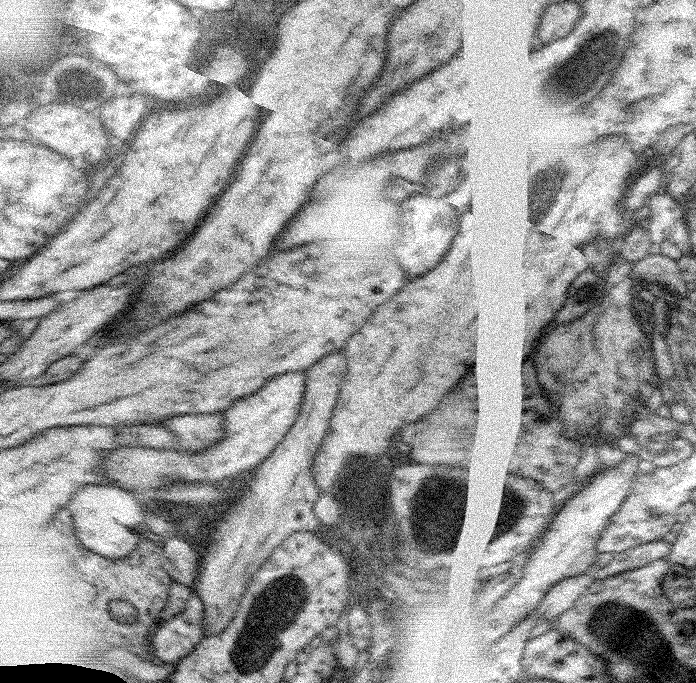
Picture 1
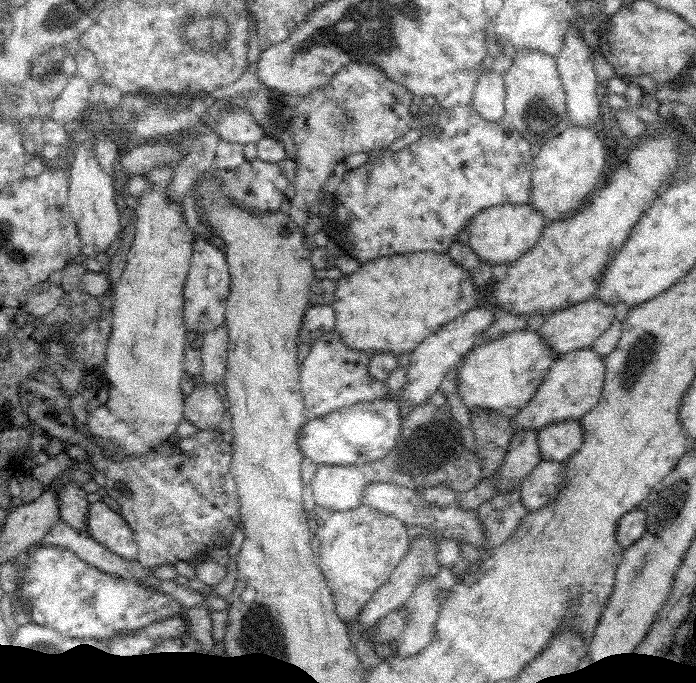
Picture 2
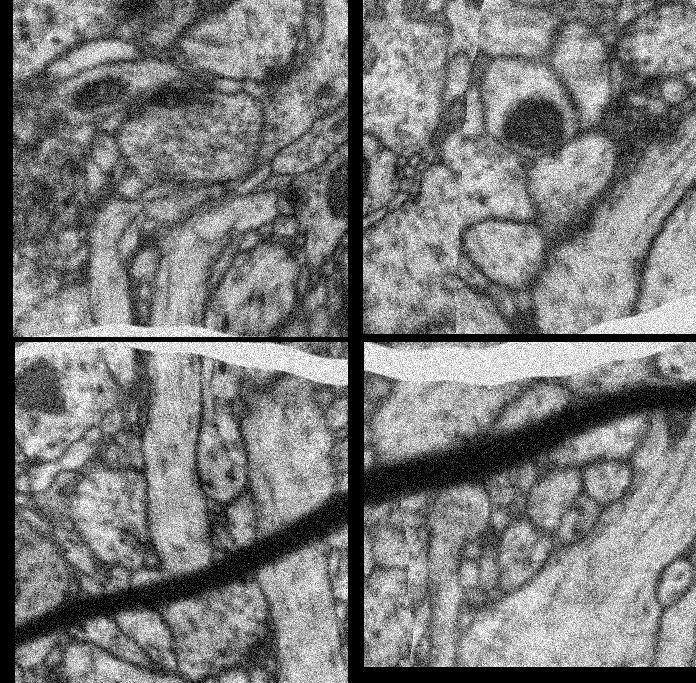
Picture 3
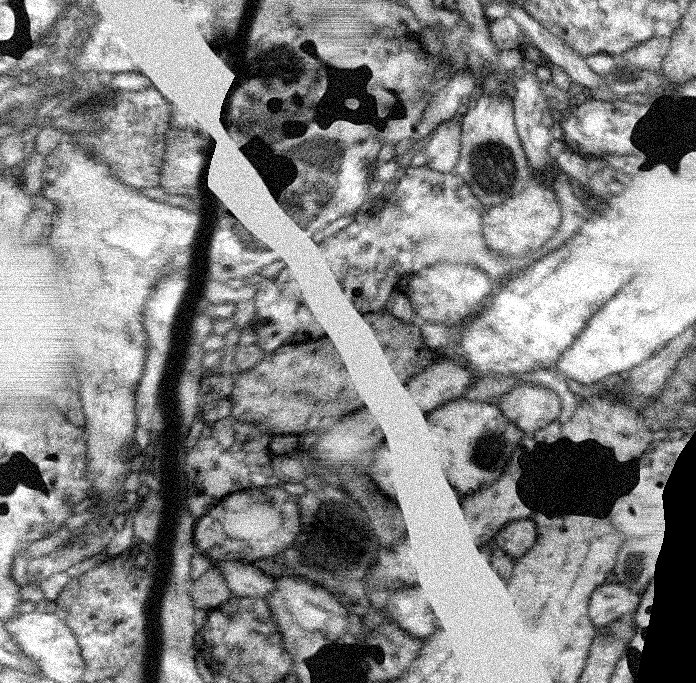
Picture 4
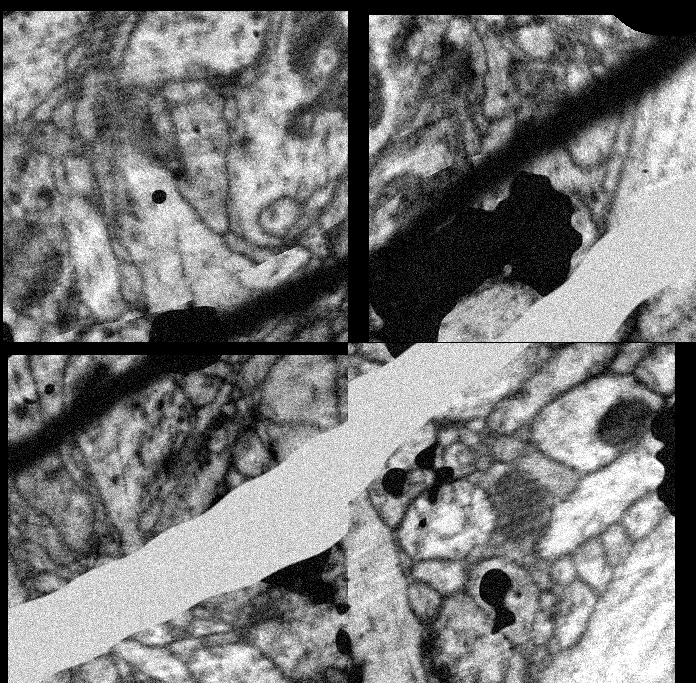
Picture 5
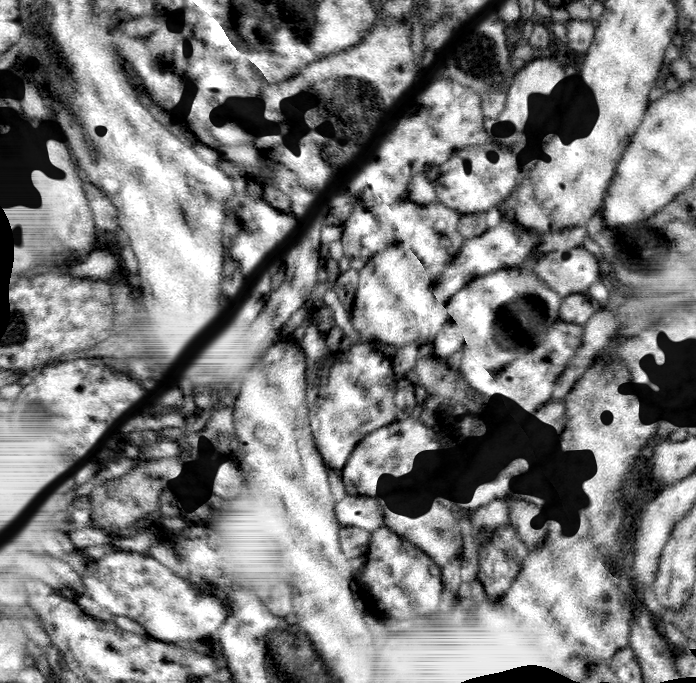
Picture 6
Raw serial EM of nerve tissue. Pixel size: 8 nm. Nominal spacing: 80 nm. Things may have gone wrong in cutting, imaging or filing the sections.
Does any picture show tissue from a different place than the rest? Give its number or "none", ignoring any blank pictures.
1

